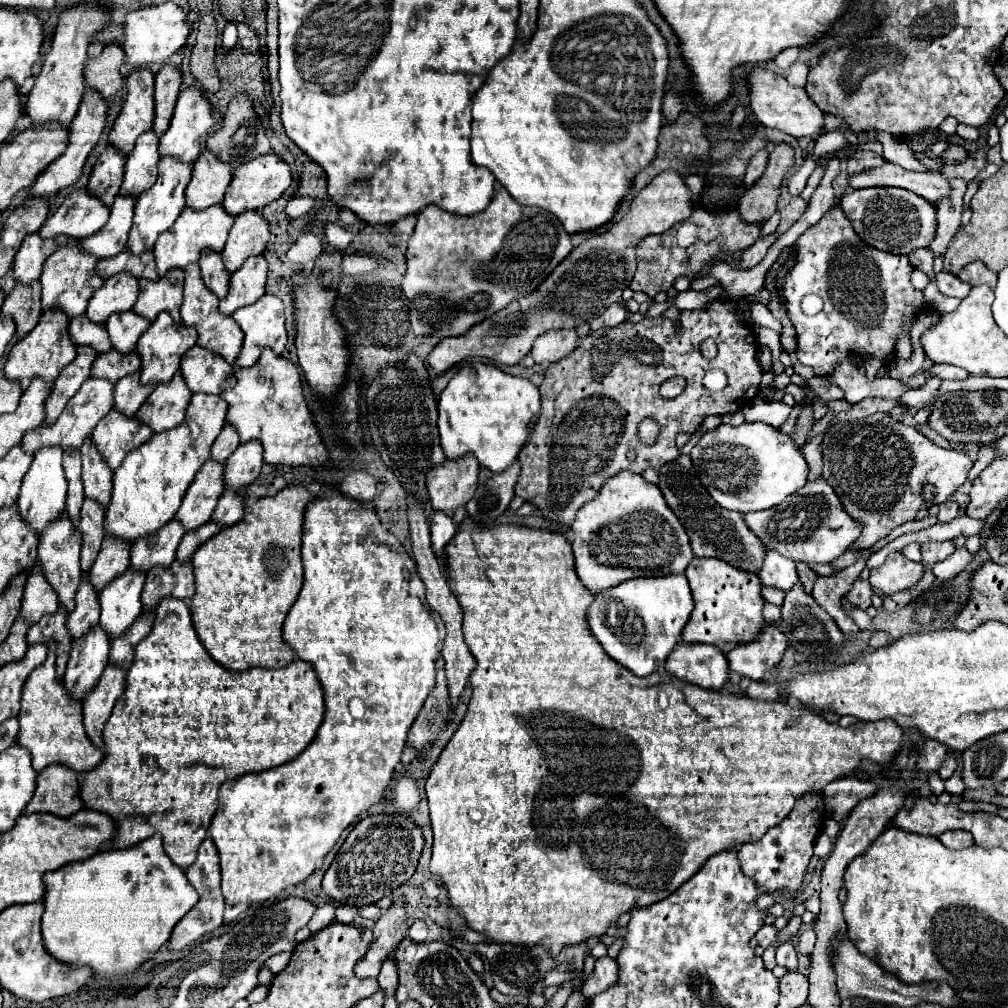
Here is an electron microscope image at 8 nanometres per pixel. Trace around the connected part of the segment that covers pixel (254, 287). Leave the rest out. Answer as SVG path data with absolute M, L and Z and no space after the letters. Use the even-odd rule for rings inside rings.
M262 256L248 258L240 270L236 270L230 278L230 292L224 300L220 300L220 312L230 316L238 308L250 306L264 294L268 264Z

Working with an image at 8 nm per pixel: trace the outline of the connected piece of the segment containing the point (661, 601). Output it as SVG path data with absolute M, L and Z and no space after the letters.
M684 574L632 578L598 592L588 608L586 622L612 660L636 676L648 676L664 664L672 648L680 642L682 628L688 622L692 608L694 600Z

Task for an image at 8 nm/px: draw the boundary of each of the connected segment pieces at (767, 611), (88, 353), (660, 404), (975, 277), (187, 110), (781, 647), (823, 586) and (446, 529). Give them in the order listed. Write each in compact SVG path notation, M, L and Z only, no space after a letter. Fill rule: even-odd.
M765 602L763 616L767 623L775 623L781 619L781 608L771 603Z
M80 346L76 348L76 352L78 352L76 360L68 364L64 372L60 372L60 376L56 378L56 384L52 386L52 392L44 404L44 410L46 410L44 424L54 424L62 414L66 402L80 390L82 382L90 378L90 368L96 360L96 352L92 352L92 348L88 346Z
M716 298L702 308L680 310L680 328L682 338L676 334L676 322L668 318L662 318L660 326L654 326L654 320L642 320L638 324L622 322L614 328L600 328L584 338L584 348L578 346L566 358L550 364L544 374L544 382L540 384L540 418L532 426L530 440L518 454L522 472L516 482L516 496L536 504L544 518L560 522L562 526L570 526L576 510L584 502L592 500L600 484L604 484L604 480L614 476L618 470L640 474L646 468L658 468L664 462L676 460L680 456L674 442L678 432L696 432L704 416L738 412L756 398L762 378L762 368L756 358L758 342L754 336L754 328L750 324L740 324L738 312L732 302ZM706 338L712 338L718 346L718 354L714 360L706 360L702 356L700 344ZM672 376L686 378L688 386L678 398L664 400L660 398L658 388ZM644 418L652 418L658 422L660 432L656 444L640 444L638 426Z
M970 262L968 266L964 266L960 272L958 272L958 278L968 282L970 286L990 286L990 288L996 288L996 272L988 270L988 266L984 266L982 262Z
M186 88L178 96L170 128L160 138L160 144L158 144L160 158L170 156L182 164L194 164L196 158L202 154L206 140L220 130L220 124L222 124L222 116L210 106L210 102L202 96L202 92L198 88Z
M766 624L756 640L736 646L726 654L730 670L740 676L748 676L752 680L762 680L770 668L774 668L788 646L786 636L780 632L776 624Z
M856 562L854 566L848 566L848 568L840 570L838 574L818 576L814 590L812 590L814 600L836 620L838 628L844 634L858 634L858 630L860 630L848 616L844 616L840 602L842 602L844 592L848 592L852 588L854 580L860 576L864 566L866 566L866 562Z
M430 510L430 534L432 534L432 548L438 556L442 556L444 546L452 540L452 536L456 534L456 522L454 518L446 516L444 512L436 512Z

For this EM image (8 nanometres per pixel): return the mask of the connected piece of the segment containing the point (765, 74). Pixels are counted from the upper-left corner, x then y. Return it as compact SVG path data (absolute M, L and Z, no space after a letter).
M752 68L748 72L748 98L750 98L750 108L752 114L762 122L764 126L778 128L794 138L802 136L816 136L822 134L822 110L808 98L804 88L790 86L784 76L774 74L772 70L766 68Z

